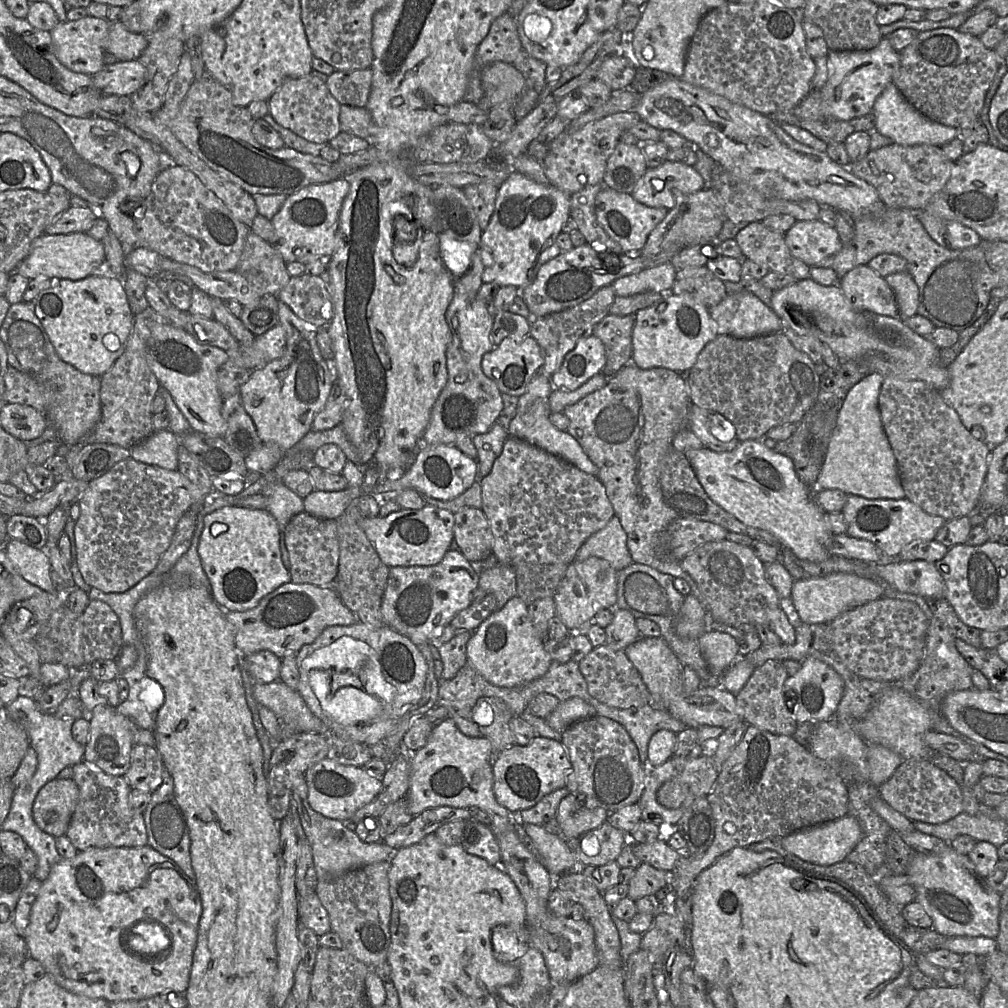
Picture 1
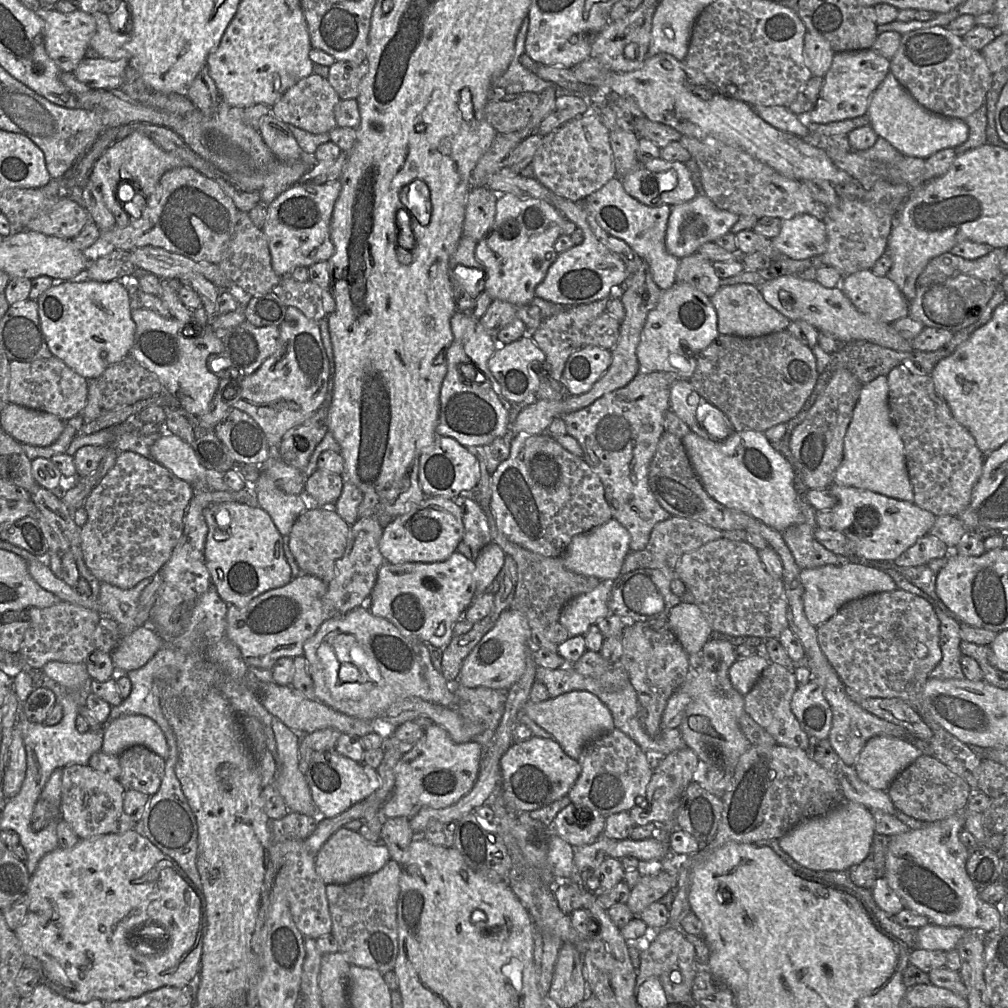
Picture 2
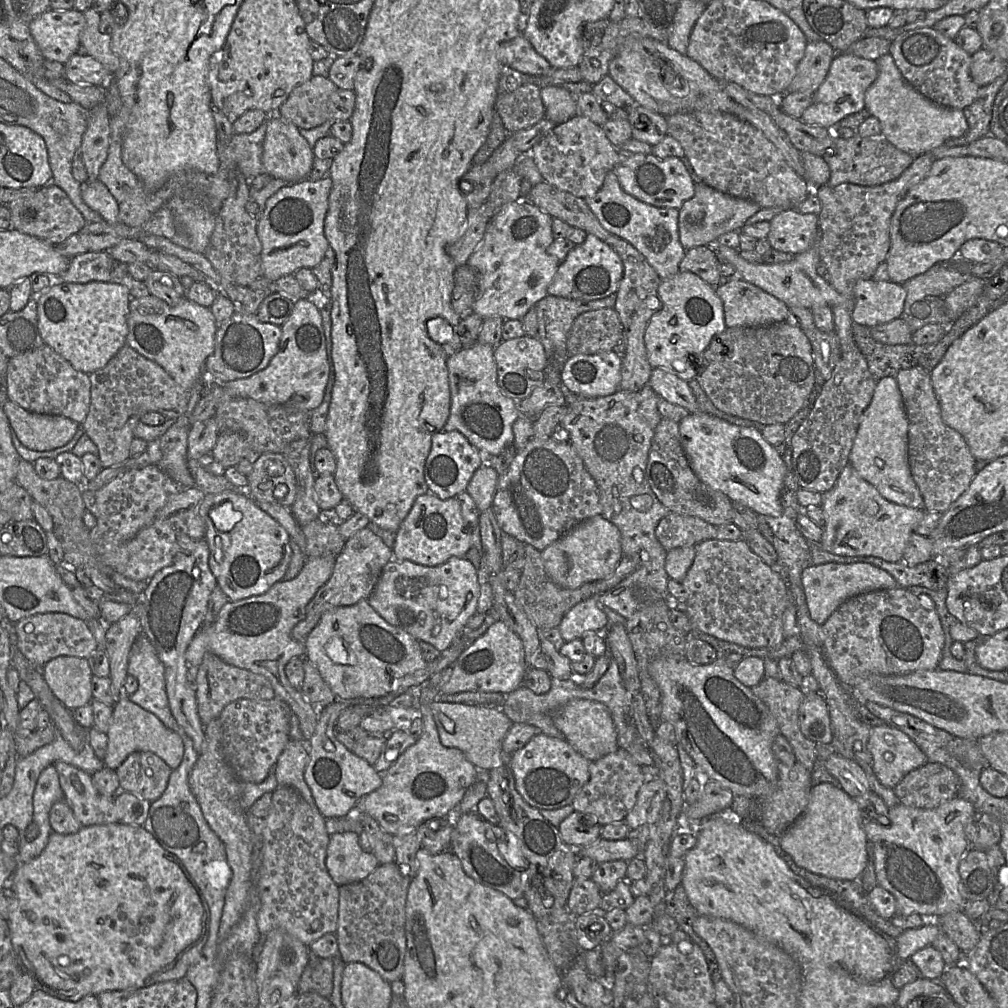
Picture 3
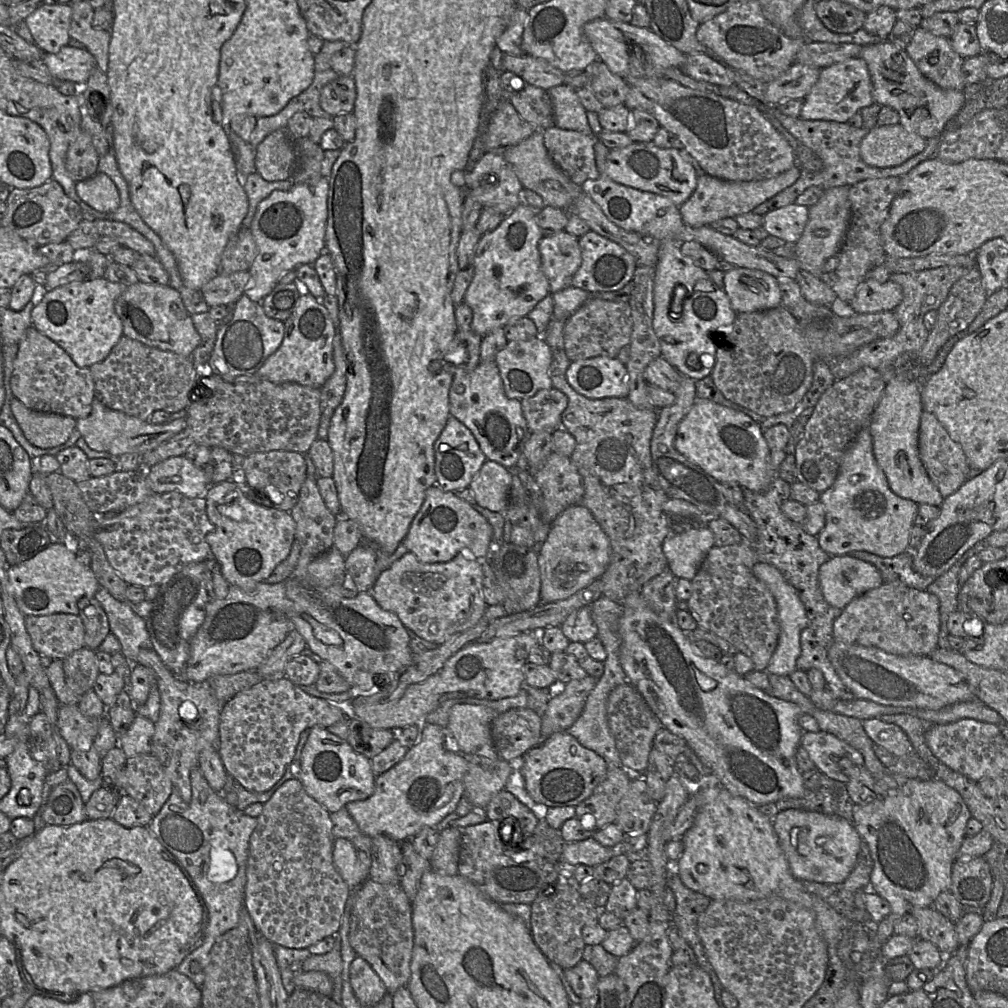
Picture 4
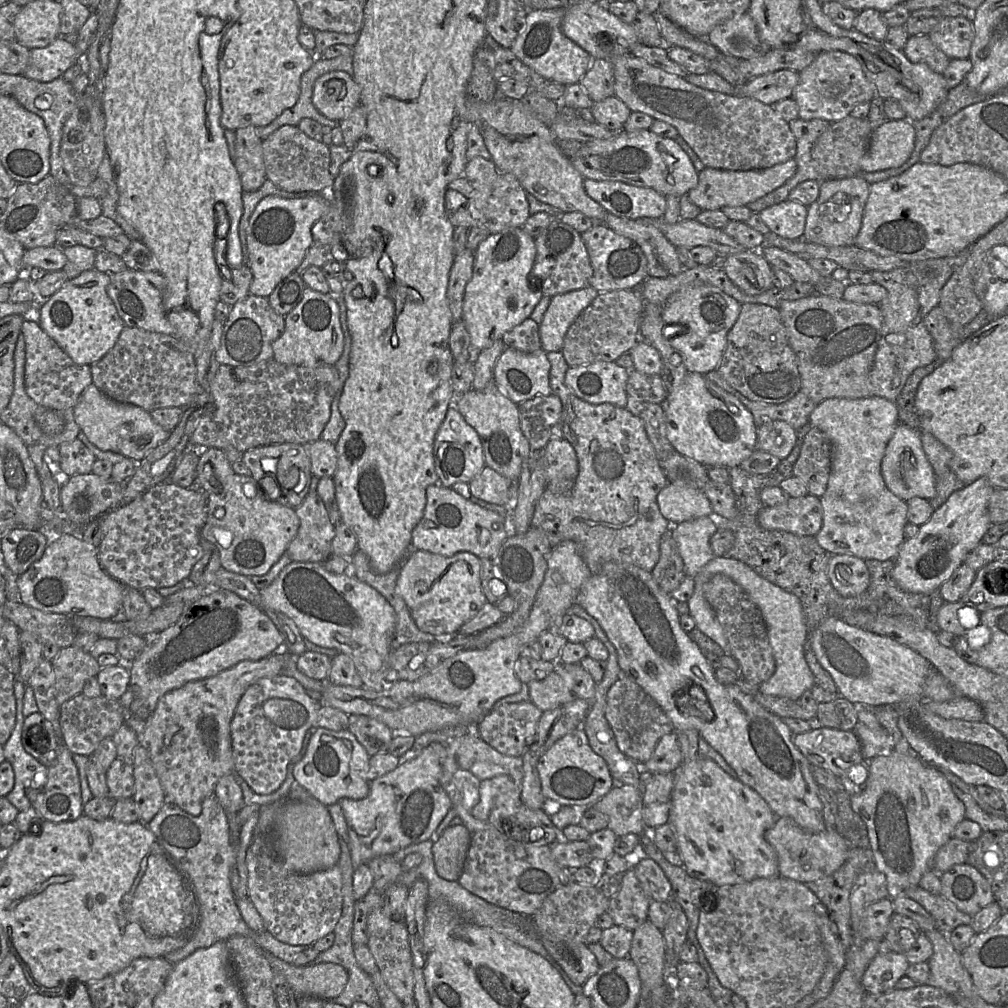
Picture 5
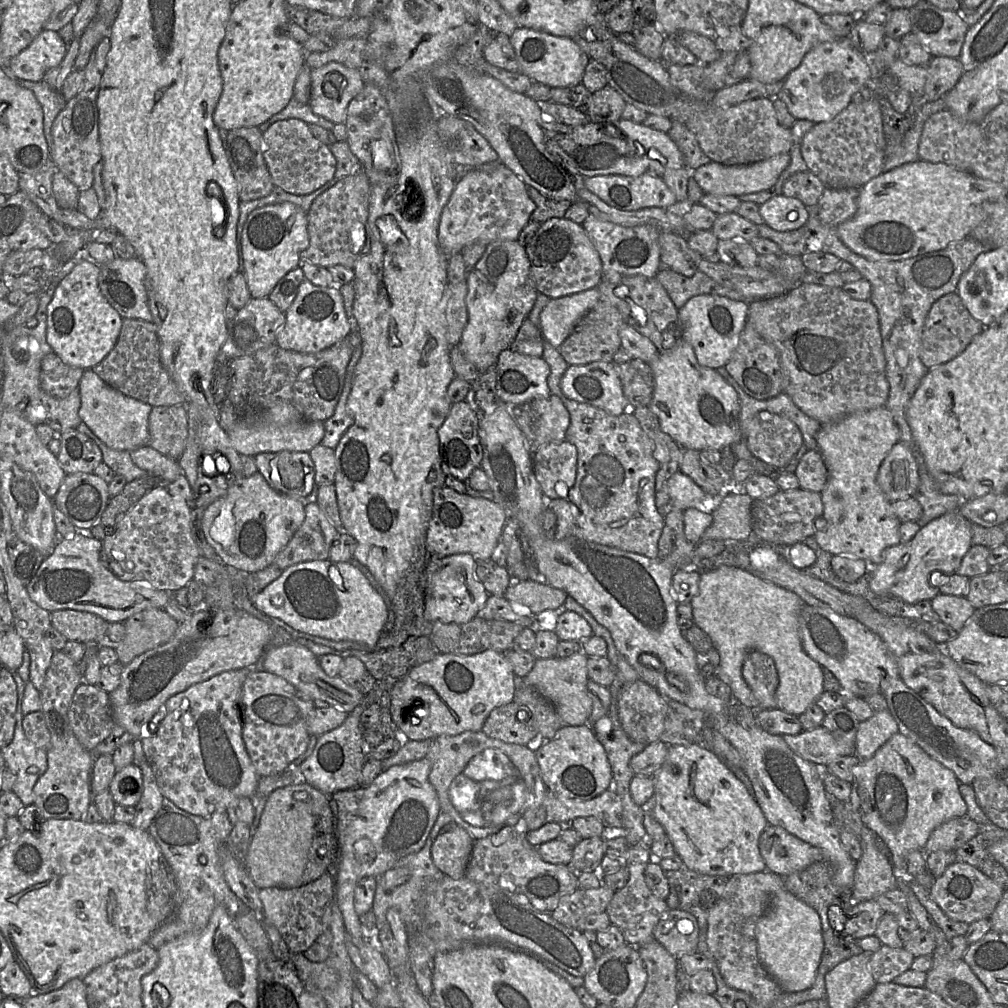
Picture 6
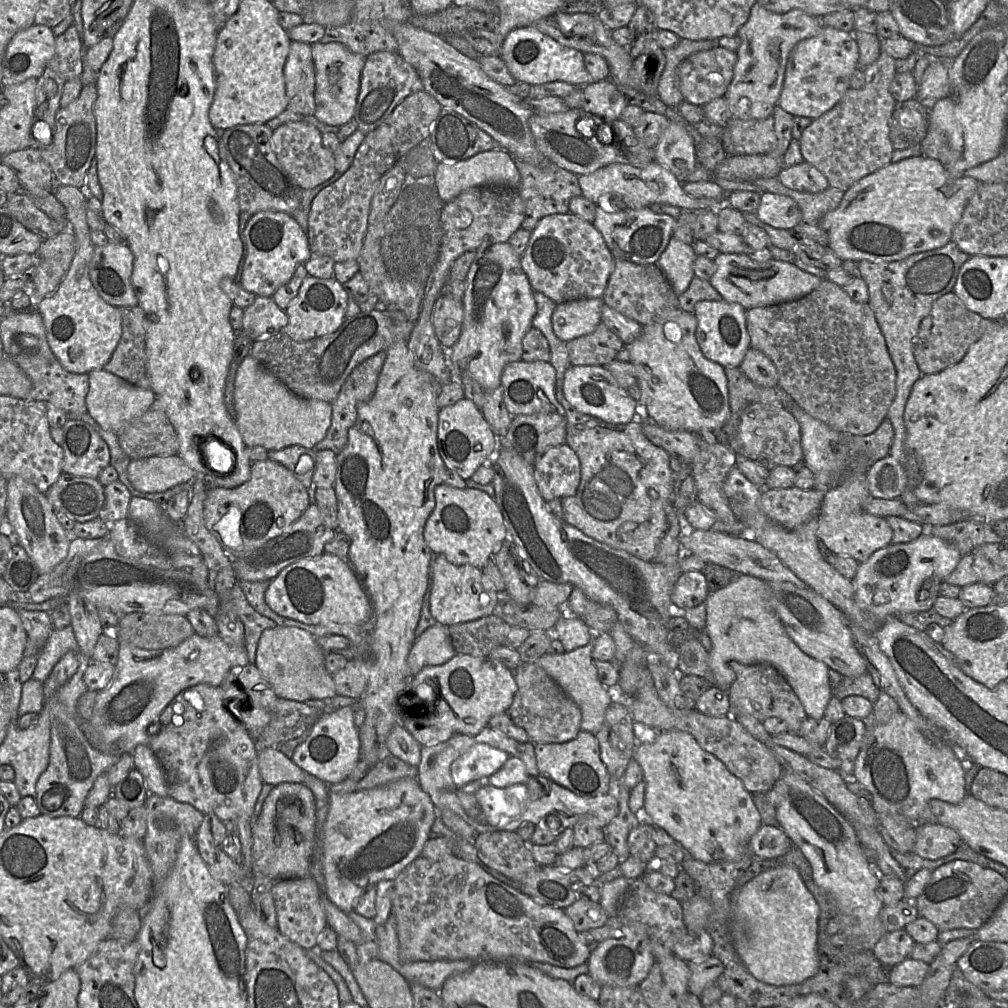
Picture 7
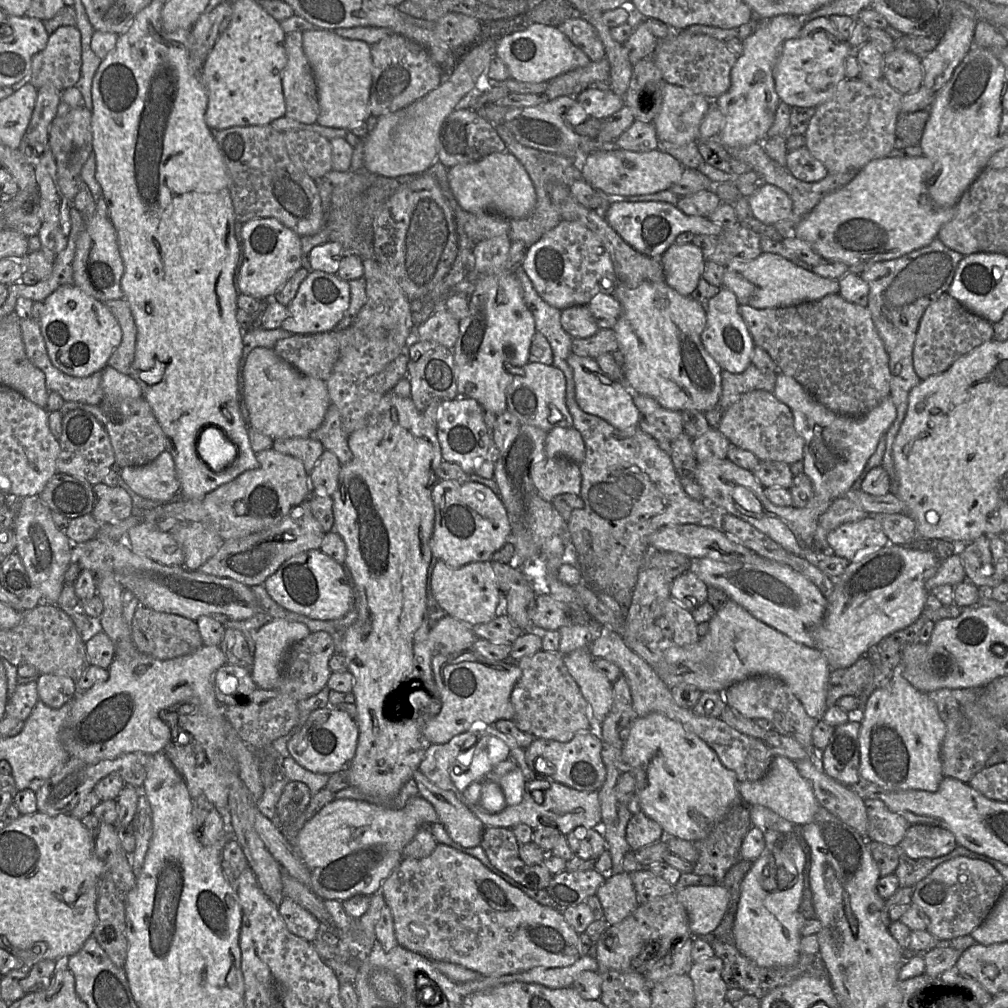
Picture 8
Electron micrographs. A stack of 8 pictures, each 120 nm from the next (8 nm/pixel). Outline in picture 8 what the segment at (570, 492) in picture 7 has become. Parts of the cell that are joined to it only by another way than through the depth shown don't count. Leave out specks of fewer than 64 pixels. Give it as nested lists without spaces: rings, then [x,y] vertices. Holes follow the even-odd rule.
[[[564,457],[547,458],[533,470],[536,492],[548,502],[560,494],[579,495],[582,477],[580,466]]]

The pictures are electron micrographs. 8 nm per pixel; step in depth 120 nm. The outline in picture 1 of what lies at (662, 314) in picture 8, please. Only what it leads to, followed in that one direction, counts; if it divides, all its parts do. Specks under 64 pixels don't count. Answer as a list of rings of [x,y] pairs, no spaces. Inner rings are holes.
[[[760,440],[741,441],[728,452],[717,453],[703,447],[689,450],[685,454],[711,500],[739,521],[772,533],[801,560],[820,563],[831,556],[827,549],[827,541],[833,535],[828,521],[829,513],[814,500],[811,492],[813,488],[799,480],[790,458],[767,448]]]

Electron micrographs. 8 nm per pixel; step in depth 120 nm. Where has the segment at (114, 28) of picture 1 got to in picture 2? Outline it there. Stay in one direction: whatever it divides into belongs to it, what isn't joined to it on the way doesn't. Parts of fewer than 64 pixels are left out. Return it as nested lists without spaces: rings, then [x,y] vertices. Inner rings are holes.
[[[102,11],[91,15],[93,15],[96,21],[96,30],[90,40],[90,47],[101,58],[109,60],[118,60],[121,58],[130,59],[130,54],[124,50],[124,45],[131,38],[130,34],[114,31],[110,26],[108,15]]]

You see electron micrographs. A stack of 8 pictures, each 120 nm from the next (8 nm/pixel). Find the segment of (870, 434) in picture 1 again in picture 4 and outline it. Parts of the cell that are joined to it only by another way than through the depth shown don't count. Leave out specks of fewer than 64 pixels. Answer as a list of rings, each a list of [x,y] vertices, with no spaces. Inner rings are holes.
[[[896,375],[886,383],[868,427],[873,438],[875,459],[884,472],[891,491],[917,504],[940,507],[944,498],[930,480],[919,458],[918,436],[922,411],[920,386],[905,375]]]

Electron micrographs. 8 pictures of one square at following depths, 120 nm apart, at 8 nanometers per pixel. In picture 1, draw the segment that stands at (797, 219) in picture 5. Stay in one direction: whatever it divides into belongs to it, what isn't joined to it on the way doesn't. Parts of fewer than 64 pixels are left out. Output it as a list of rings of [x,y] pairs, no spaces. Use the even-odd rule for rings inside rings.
[[[801,220],[786,232],[791,254],[810,267],[838,253],[844,246],[835,227],[816,220]]]

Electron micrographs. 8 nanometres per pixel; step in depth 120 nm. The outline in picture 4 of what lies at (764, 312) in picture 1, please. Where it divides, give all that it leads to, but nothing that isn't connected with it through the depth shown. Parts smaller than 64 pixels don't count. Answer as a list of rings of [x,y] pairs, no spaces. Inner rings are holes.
[[[733,267],[724,273],[723,290],[737,314],[769,310],[781,305],[777,279],[761,270]]]

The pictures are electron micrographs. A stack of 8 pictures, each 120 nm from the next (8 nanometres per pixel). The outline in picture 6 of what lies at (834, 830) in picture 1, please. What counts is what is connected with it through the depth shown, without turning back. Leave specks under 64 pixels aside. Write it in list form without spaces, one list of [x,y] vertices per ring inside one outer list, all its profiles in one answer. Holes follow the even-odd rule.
[[[771,824],[760,835],[759,851],[767,869],[782,877],[825,860],[819,848]]]

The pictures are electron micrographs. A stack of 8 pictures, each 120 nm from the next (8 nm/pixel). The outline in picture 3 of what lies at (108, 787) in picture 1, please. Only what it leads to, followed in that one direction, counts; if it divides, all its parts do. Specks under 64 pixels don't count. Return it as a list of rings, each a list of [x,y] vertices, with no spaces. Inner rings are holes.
[[[62,761],[56,762],[54,765],[58,772],[63,798],[71,807],[76,819],[82,826],[105,825],[119,822],[115,807],[115,797],[100,794],[93,784],[92,775]]]

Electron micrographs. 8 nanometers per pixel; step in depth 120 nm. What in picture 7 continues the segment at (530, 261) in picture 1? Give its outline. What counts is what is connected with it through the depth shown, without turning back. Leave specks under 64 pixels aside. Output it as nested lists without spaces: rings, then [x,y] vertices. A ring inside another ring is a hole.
[[[508,242],[484,243],[475,251],[476,257],[466,277],[460,337],[449,352],[454,381],[461,383],[460,376],[470,376],[486,392],[489,392],[501,385],[501,375],[507,364],[522,360],[522,341],[532,327],[532,320],[536,314],[536,302],[533,296],[534,290],[521,267],[521,256]]]

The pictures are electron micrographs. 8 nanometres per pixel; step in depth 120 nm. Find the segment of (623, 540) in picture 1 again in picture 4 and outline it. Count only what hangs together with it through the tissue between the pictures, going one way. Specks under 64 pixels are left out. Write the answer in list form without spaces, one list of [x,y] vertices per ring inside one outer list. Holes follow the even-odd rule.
[[[582,505],[565,509],[551,524],[538,553],[541,603],[565,600],[598,580],[610,563],[610,541],[592,513]]]

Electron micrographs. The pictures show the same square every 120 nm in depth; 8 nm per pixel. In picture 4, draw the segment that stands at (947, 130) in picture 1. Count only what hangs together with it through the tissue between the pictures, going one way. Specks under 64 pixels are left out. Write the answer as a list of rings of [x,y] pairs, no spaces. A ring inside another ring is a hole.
[[[888,41],[864,46],[860,58],[866,62],[869,70],[874,102],[895,109],[900,117],[899,123],[926,140],[941,136],[948,121],[965,104],[963,91],[943,89],[936,85],[918,70],[905,50]]]

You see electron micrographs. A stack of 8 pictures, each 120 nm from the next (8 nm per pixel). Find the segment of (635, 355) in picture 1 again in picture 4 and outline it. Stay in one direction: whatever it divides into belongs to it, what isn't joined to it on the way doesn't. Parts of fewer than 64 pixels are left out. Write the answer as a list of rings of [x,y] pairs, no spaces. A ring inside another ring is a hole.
[[[665,238],[660,241],[660,248],[658,251],[658,262],[656,264],[656,272],[654,279],[654,308],[653,308],[653,329],[659,340],[661,357],[664,358],[672,367],[674,367],[681,375],[687,376],[693,380],[699,380],[711,374],[711,371],[715,365],[716,361],[716,350],[717,350],[717,337],[718,341],[721,341],[720,336],[725,332],[721,330],[729,329],[733,324],[736,312],[732,309],[730,300],[723,289],[716,287],[712,282],[707,272],[702,268],[696,266],[691,258],[685,256],[681,252],[680,242],[672,238]]]

